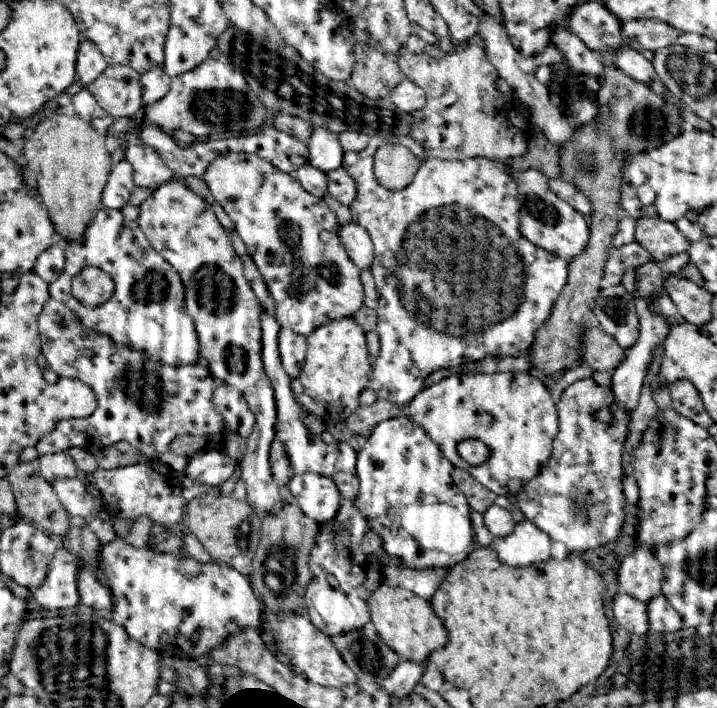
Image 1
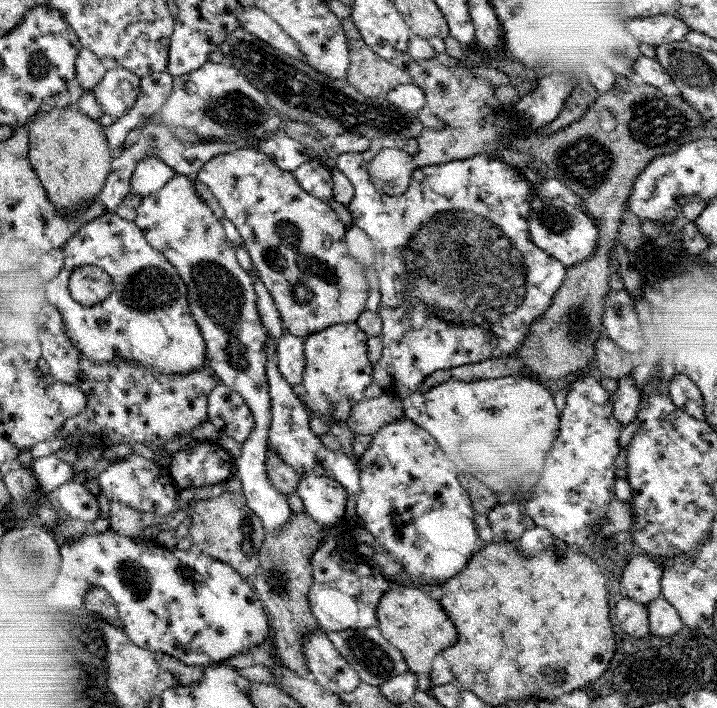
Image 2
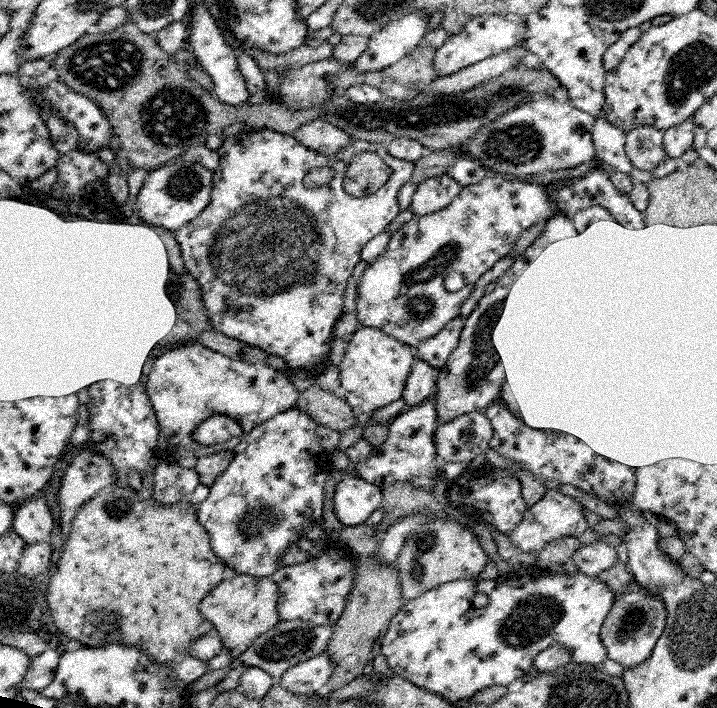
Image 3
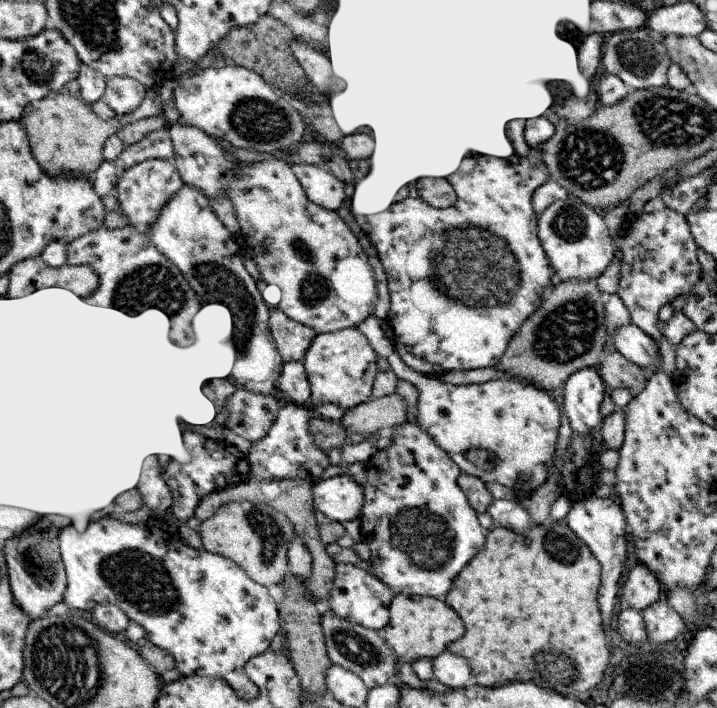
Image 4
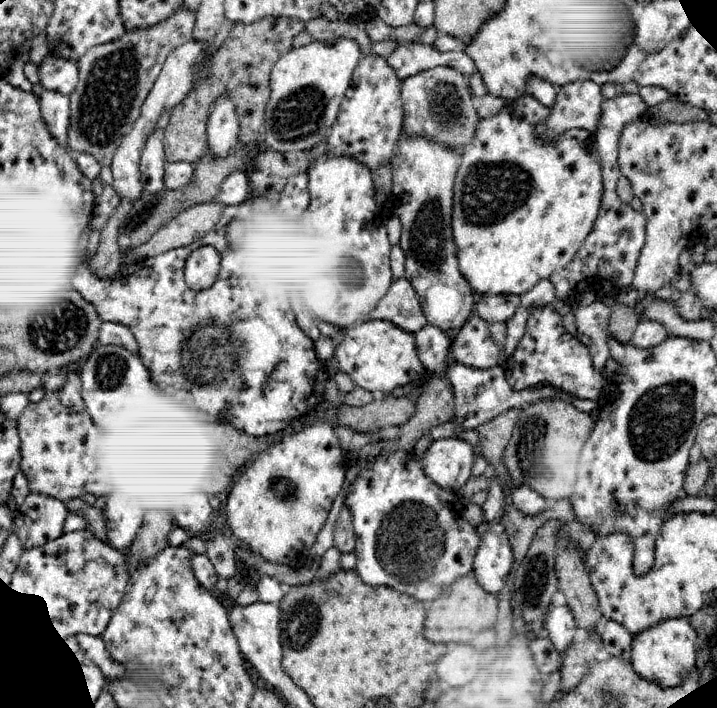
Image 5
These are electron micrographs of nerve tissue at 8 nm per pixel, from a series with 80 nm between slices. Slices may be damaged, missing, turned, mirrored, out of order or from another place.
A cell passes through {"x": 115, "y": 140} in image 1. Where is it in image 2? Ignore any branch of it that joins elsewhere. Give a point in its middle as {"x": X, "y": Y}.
{"x": 153, "y": 174}

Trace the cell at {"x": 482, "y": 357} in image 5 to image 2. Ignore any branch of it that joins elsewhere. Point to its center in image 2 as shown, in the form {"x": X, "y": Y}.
{"x": 229, "y": 412}

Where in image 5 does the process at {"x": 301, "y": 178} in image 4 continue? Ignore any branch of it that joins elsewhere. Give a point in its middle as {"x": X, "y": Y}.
{"x": 293, "y": 200}

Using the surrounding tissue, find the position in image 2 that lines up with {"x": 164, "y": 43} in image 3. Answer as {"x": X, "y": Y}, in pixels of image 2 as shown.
{"x": 612, "y": 90}

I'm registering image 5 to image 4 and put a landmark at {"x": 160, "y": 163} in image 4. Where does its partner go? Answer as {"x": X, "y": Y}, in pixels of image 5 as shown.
{"x": 410, "y": 84}

